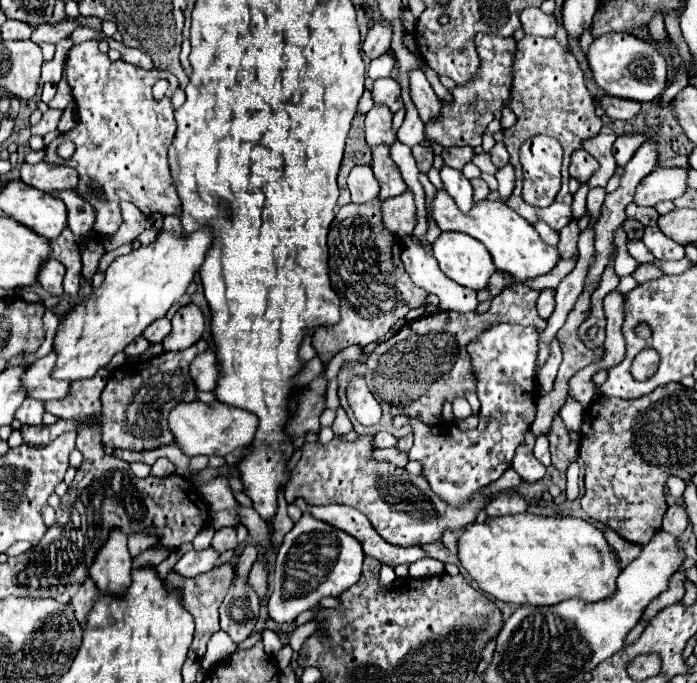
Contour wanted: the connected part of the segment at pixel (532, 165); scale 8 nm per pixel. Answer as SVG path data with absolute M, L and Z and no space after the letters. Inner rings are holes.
M533 136L521 146L523 192L521 198L545 208L554 201L561 188L563 148L551 136Z

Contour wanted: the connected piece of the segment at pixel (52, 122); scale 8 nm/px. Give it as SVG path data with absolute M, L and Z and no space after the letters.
M49 108L49 110L43 114L43 118L41 118L35 126L31 126L31 134L45 136L47 132L57 130L57 124L59 124L61 116L63 116L63 110L53 110L53 108Z

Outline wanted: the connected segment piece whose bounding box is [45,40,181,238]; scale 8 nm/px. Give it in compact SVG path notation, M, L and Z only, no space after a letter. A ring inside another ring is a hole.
M87 40L69 50L65 74L77 104L77 122L69 132L49 144L45 160L53 164L67 164L79 172L77 192L95 206L95 234L103 238L111 236L121 224L121 200L133 202L143 214L161 212L167 216L181 212L181 200L173 184L167 156L175 136L171 96L179 88L179 82L171 72L157 68L147 72L123 60L111 62L97 44L97 40ZM159 78L167 78L171 86L165 98L155 102L151 88ZM63 142L75 144L75 152L67 160L57 156L57 148ZM91 180L101 184L101 194L89 188Z

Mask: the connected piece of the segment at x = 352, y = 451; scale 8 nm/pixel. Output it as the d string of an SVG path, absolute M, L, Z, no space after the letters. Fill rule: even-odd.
M361 436L355 442L339 442L333 438L329 444L305 444L301 460L297 462L291 478L285 486L285 498L289 504L297 496L305 498L307 504L345 504L361 510L377 534L395 546L423 546L441 538L443 530L457 530L475 522L479 508L483 508L495 492L503 488L515 488L521 484L517 472L509 468L501 480L489 484L477 492L465 508L449 508L425 482L421 476L411 476L403 468L393 464L373 462L371 456L371 436Z

